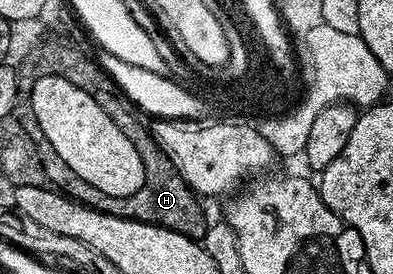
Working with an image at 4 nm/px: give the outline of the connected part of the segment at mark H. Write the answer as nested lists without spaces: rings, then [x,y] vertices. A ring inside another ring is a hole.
[[[59,159],[57,165],[46,165],[46,168],[49,169],[49,176],[60,182],[60,192],[64,193],[66,197],[72,197],[81,205],[123,219],[131,219],[148,225],[160,225],[163,229],[170,229],[179,235],[190,237],[192,241],[198,243],[205,240],[205,232],[208,231],[211,221],[210,218],[205,218],[205,209],[201,206],[202,198],[194,193],[193,188],[186,183],[183,175],[179,175],[179,171],[174,165],[165,165],[165,161],[161,161],[161,169],[149,169],[143,187],[139,187],[139,191],[135,191],[135,195],[126,197],[107,195],[89,188],[89,185],[77,180],[77,175],[69,171],[69,167],[67,167],[67,163],[63,163],[63,159]]]

